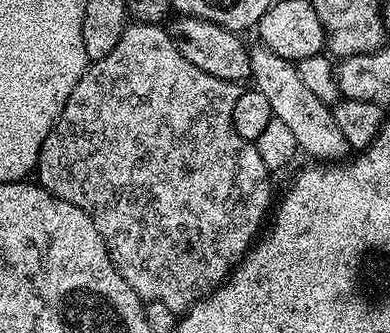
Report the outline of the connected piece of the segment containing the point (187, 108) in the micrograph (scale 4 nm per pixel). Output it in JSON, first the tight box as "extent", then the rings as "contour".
{"extent":[37,22,272,314],"contour":[[[131,22],[121,34],[121,42],[117,42],[117,46],[113,46],[113,50],[105,54],[105,58],[94,61],[84,72],[73,94],[69,94],[69,102],[65,102],[61,118],[57,118],[49,138],[45,138],[41,146],[37,183],[47,192],[85,210],[85,214],[93,218],[93,226],[97,226],[101,238],[107,242],[107,253],[111,255],[111,261],[123,280],[129,282],[129,286],[133,286],[133,290],[144,301],[165,302],[165,306],[169,306],[177,314],[192,308],[214,288],[223,285],[223,281],[230,276],[235,265],[246,256],[247,249],[252,247],[253,241],[260,235],[261,228],[258,228],[258,224],[262,222],[267,207],[268,212],[272,207],[271,192],[267,189],[269,171],[261,160],[256,145],[251,142],[223,144],[223,132],[231,132],[233,105],[236,104],[240,91],[240,85],[236,81],[213,78],[213,74],[205,74],[201,66],[193,66],[193,62],[189,62],[189,58],[185,58],[185,54],[177,50],[173,38],[163,24]]]}

